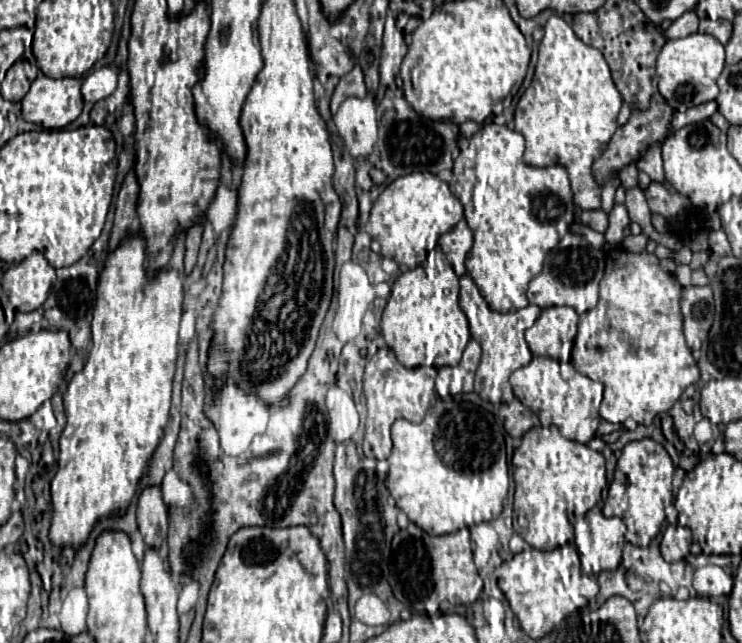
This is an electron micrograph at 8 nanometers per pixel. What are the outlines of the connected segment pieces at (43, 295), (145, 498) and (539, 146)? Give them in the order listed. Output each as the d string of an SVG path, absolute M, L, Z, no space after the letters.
M34 252L4 272L2 288L16 310L32 312L46 302L54 278L54 268L40 252Z
M158 486L146 488L138 500L138 530L146 546L160 548L166 542L168 510Z
M550 16L544 26L544 38L540 42L540 56L532 84L522 94L514 114L514 124L516 124L514 130L520 132L526 140L524 162L528 166L538 166L538 168L552 164L566 166L574 190L574 204L582 210L598 210L602 188L594 178L592 164L596 162L596 158L602 156L612 134L616 132L618 128L616 118L620 108L622 108L622 96L610 78L610 68L602 52L584 44L560 16Z

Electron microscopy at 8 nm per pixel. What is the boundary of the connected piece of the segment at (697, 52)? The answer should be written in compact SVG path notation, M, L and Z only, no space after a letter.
M690 34L686 38L668 40L658 54L656 74L660 94L672 110L686 112L692 106L718 98L718 76L724 68L724 46L710 34Z

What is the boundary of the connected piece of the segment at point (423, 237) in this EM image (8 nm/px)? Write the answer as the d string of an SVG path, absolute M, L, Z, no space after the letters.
M412 172L396 178L378 196L366 232L380 244L380 254L384 258L392 258L398 266L410 270L426 260L426 252L435 248L440 234L454 228L462 216L464 208L446 182L430 172Z

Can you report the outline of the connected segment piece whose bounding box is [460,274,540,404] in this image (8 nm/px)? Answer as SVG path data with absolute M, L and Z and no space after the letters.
M464 274L460 278L460 308L468 318L472 338L478 340L482 346L481 360L475 374L474 391L482 400L488 400L492 404L512 402L514 394L512 394L512 386L510 386L508 378L516 368L526 366L532 360L532 352L524 340L524 332L526 332L526 328L530 328L536 322L540 308L530 304L522 310L508 312L508 314L494 312L488 308L488 304L480 296L476 284L472 282L472 278L468 274Z

